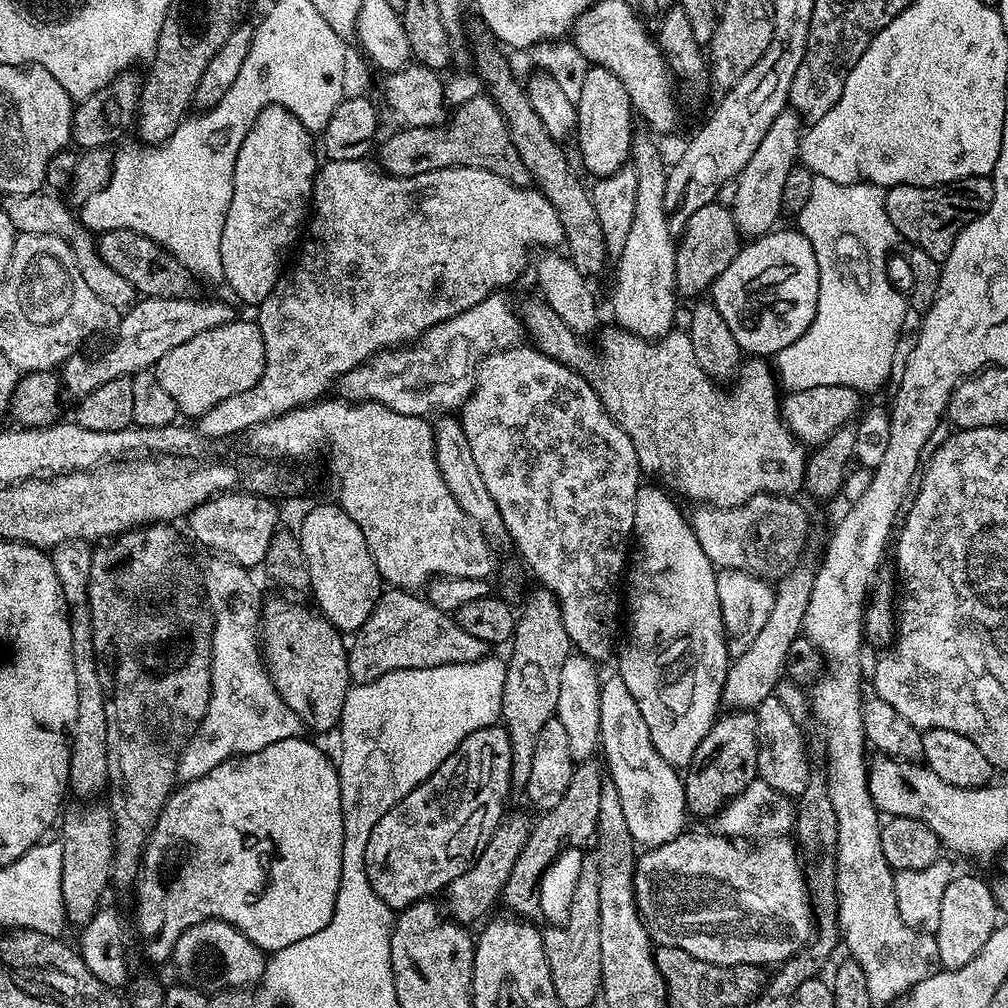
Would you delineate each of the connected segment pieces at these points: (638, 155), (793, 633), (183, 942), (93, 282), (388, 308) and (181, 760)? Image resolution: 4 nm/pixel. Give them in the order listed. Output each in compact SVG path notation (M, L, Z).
M637 139L633 143L630 164L636 169L638 176L638 198L634 202L634 220L630 222L630 234L626 234L626 246L622 246L622 254L615 261L616 289L612 292L612 312L616 315L615 323L624 331L633 332L643 340L658 340L667 332L673 331L672 319L676 316L676 300L678 301L674 274L677 241L668 226L670 213L664 208L668 173L665 165L660 165L660 156L656 153L655 146L648 140Z
M793 570L781 576L775 585L773 609L758 638L750 643L745 652L737 655L729 663L724 683L723 703L732 710L755 710L767 696L775 693L777 684L786 672L786 661L790 646L801 636L806 618L806 606L810 602L812 576L809 573Z
M203 920L190 926L174 942L170 964L176 967L181 981L200 989L205 994L220 992L224 988L248 988L259 985L264 978L265 952L244 932L239 932L225 920Z
M33 194L31 196L4 196L2 207L6 214L10 214L10 222L15 226L17 233L33 232L34 234L50 234L51 236L61 236L71 246L72 252L78 262L78 270L82 270L82 278L86 278L86 286L102 298L102 302L110 302L110 306L121 310L127 309L134 300L134 290L118 274L118 270L112 270L100 257L100 249L93 233L89 232L79 219L74 215L73 209L69 207L59 195Z
M325 159L323 163L316 169L316 178L312 182L312 199L310 201L310 223L306 228L306 235L303 237L302 245L304 244L305 252L301 254L296 260L296 265L289 267L287 271L281 275L280 280L274 286L274 290L270 290L270 294L264 299L263 307L267 308L280 308L280 320L263 320L259 321L260 331L266 334L266 355L264 358L264 373L262 378L250 390L242 390L242 394L234 394L230 398L222 398L222 402L218 402L210 410L206 410L195 421L194 428L201 437L209 436L212 440L220 440L223 436L236 436L239 432L247 433L249 430L257 428L260 424L265 424L267 420L273 420L275 416L281 416L287 412L293 412L294 409L303 405L319 401L325 395L323 393L328 387L335 385L341 376L344 376L350 370L354 370L359 364L364 363L366 360L371 360L377 352L381 350L391 350L397 346L408 346L413 342L420 339L420 335L428 328L432 328L438 322L454 318L458 314L462 314L466 310L470 310L474 306L478 306L487 296L491 296L497 290L507 289L507 284L512 284L524 272L524 267L528 264L528 248L532 248L535 244L545 244L545 249L552 250L557 243L558 245L563 241L564 231L560 225L558 214L554 210L554 206L550 206L550 202L545 198L539 190L532 186L521 186L512 184L506 178L502 178L498 174L490 174L481 168L439 168L436 172L427 172L426 174L414 174L413 176L390 176L387 172L381 170L379 167L373 166L371 168L368 162L364 160L330 160Z
M212 558L208 564L208 580L206 576L206 603L214 617L212 626L212 697L208 703L204 717L187 737L188 745L179 749L176 761L176 775L181 781L187 782L202 778L202 774L210 774L214 766L224 760L238 756L246 756L249 752L257 752L270 746L276 740L300 736L302 725L294 710L285 708L278 690L272 685L266 665L258 647L258 636L250 629L244 628L244 620L259 621L262 616L262 599L260 592L252 585L253 573L249 569L235 564L227 558Z

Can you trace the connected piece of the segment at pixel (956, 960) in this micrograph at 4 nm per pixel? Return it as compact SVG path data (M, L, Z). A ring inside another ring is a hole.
M953 875L950 886L946 886L946 894L942 894L942 914L938 914L938 922L934 929L938 954L936 959L941 969L961 968L982 950L986 938L998 926L998 905L996 893L984 880L976 876Z

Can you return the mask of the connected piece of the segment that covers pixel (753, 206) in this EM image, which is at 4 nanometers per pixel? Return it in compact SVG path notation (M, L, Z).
M791 110L780 112L770 130L766 130L758 150L754 150L754 158L750 158L739 176L735 177L736 193L730 207L741 237L759 238L777 227L776 219L782 216L782 189L786 186L786 174L797 167L801 135L800 117Z

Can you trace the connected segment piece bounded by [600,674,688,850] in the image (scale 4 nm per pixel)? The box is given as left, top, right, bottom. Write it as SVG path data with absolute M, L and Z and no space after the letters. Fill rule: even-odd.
M618 674L600 685L600 748L607 779L618 790L618 802L622 802L633 845L647 850L678 838L685 831L684 816L688 812L684 781L681 773L654 750L642 710L638 710L634 694Z

